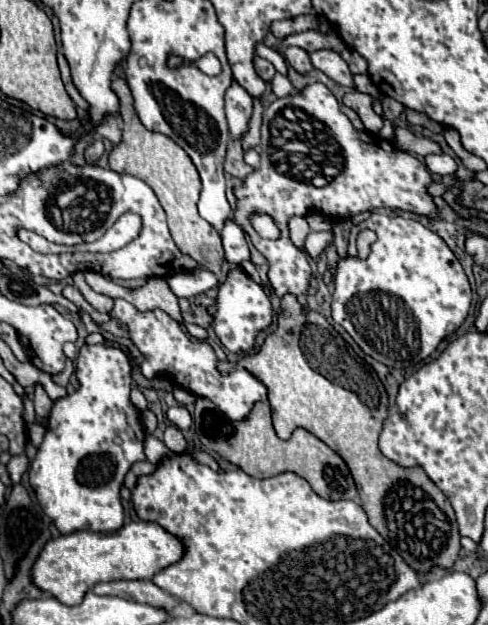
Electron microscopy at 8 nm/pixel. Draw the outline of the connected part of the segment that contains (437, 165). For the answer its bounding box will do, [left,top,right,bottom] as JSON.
[426,155,458,177]

